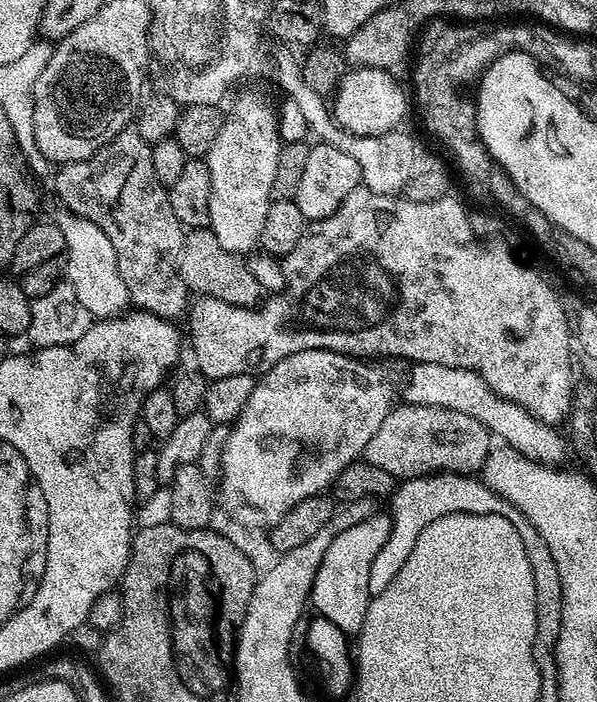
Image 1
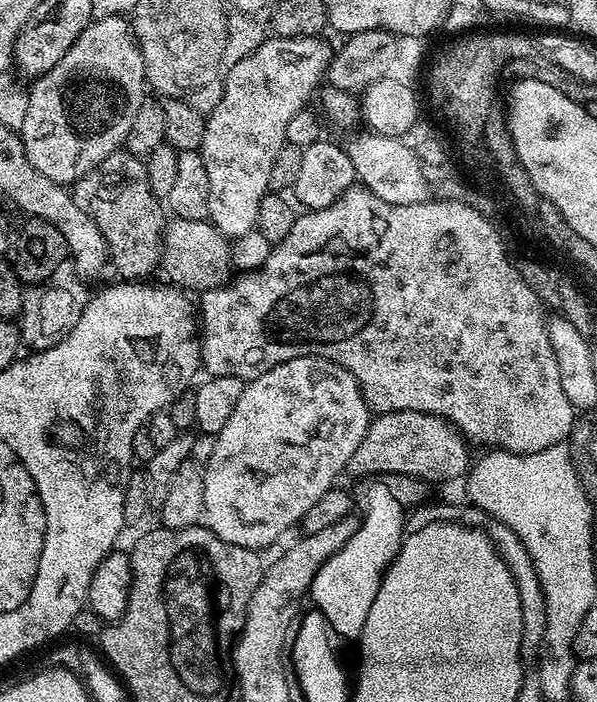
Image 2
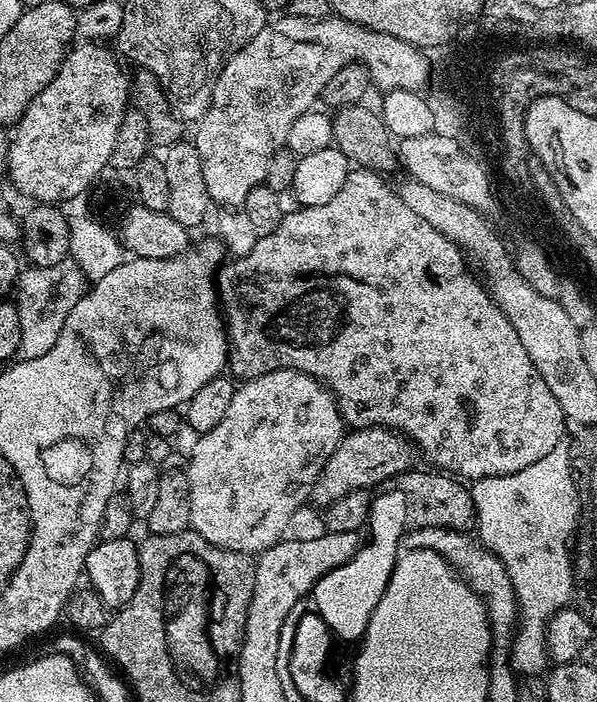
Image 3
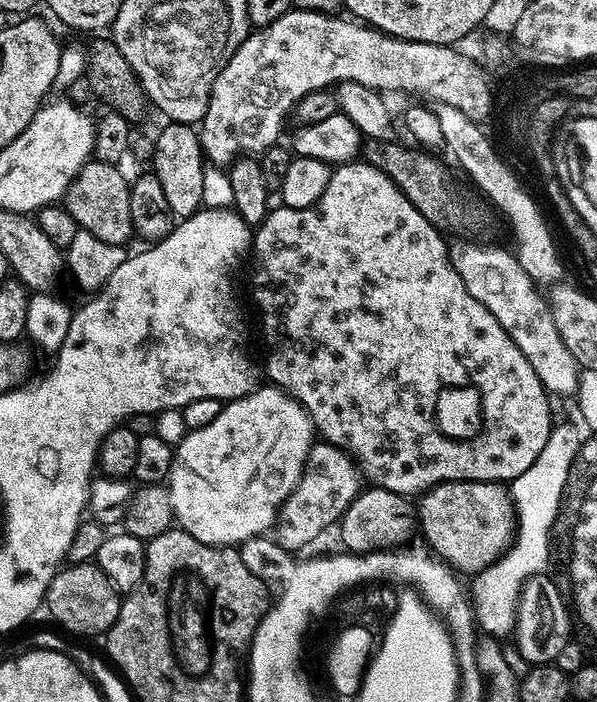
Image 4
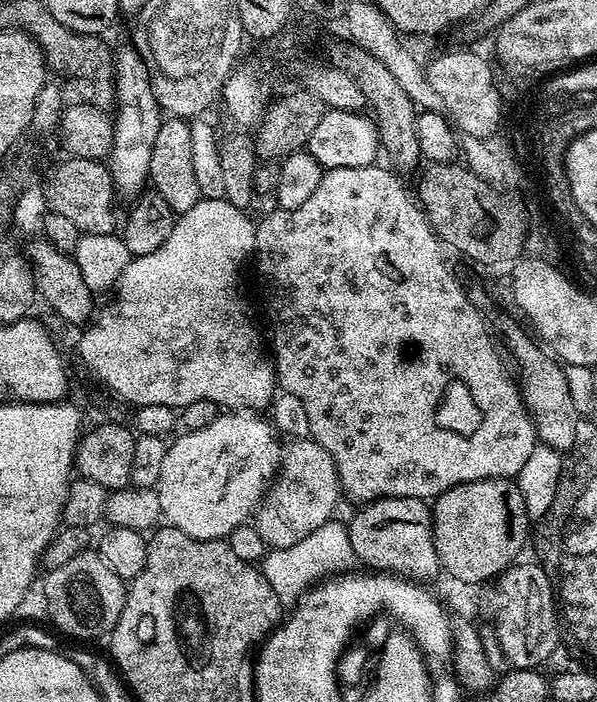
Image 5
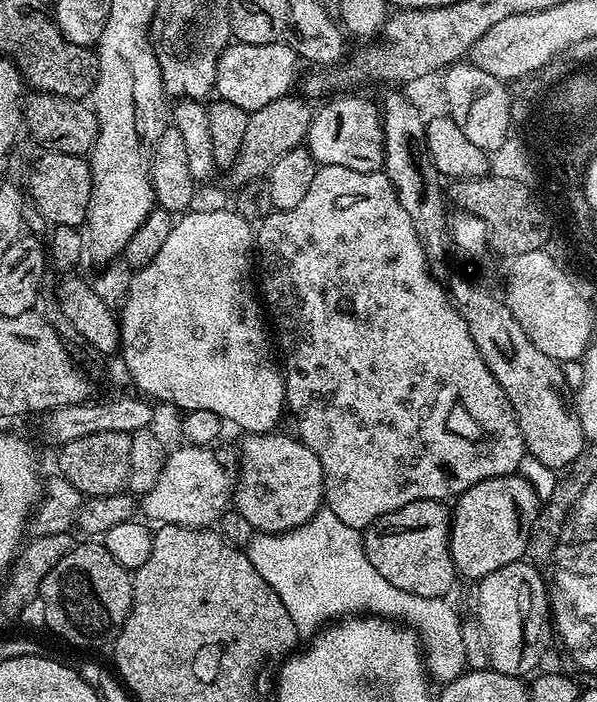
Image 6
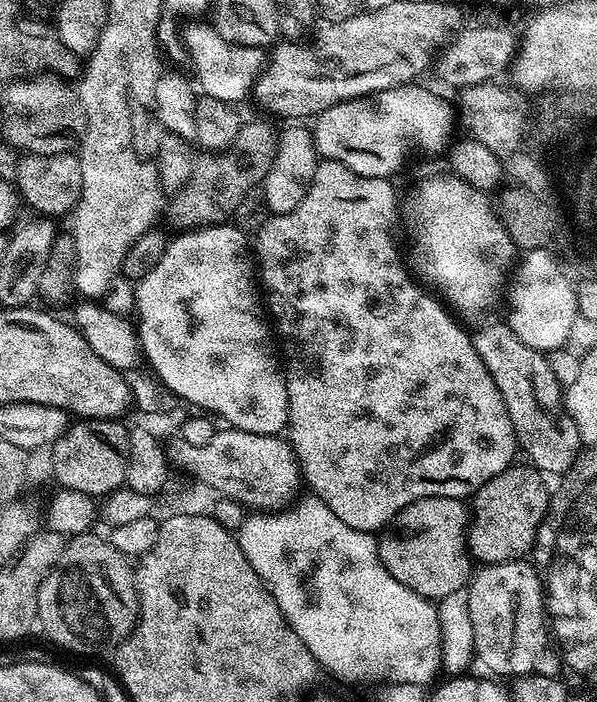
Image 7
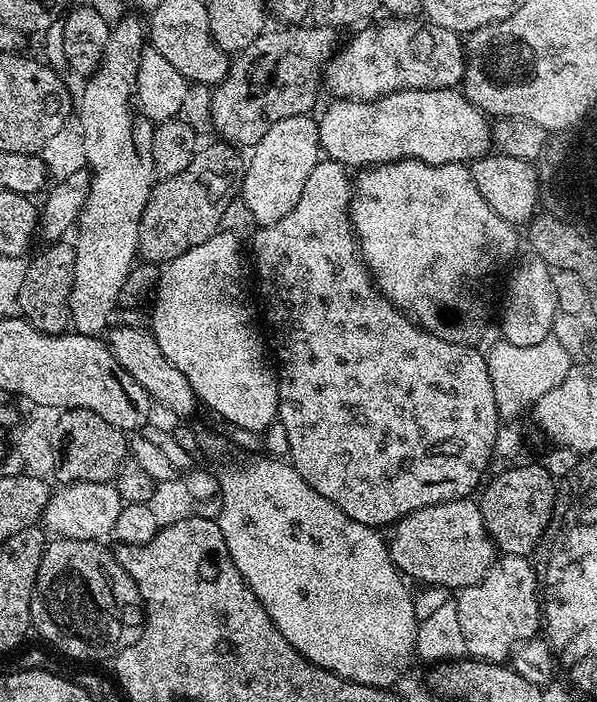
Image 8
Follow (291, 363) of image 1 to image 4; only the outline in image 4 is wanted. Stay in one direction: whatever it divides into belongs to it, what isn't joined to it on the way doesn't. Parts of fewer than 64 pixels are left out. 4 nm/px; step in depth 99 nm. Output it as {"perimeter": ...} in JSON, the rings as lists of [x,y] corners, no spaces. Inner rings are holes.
{"perimeter":[[[279,386],[267,387],[257,387],[255,390],[246,393],[242,398],[227,401],[221,407],[218,418],[214,418],[214,422],[210,422],[210,426],[191,429],[184,435],[182,442],[175,445],[172,469],[168,475],[166,487],[170,490],[170,502],[174,506],[175,523],[194,538],[198,538],[198,542],[206,542],[217,546],[239,546],[256,536],[265,535],[275,525],[276,518],[280,514],[280,507],[288,501],[288,496],[296,489],[302,478],[304,467],[308,465],[308,455],[314,443],[312,415],[294,397],[288,395],[283,388]]]}

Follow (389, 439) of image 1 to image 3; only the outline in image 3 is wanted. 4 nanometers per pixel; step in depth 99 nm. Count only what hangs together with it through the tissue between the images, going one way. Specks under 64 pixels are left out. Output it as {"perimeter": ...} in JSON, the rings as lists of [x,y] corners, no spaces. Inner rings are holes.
{"perimeter":[[[357,428],[349,431],[316,479],[311,499],[317,500],[321,506],[327,506],[351,492],[372,490],[375,484],[380,484],[383,480],[391,481],[401,472],[407,472],[413,467],[411,451],[413,449],[409,441],[390,428]]]}

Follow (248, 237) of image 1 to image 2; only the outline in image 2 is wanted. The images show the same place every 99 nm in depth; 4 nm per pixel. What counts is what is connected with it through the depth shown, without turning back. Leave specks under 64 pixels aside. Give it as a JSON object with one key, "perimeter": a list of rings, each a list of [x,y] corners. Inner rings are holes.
{"perimeter":[[[317,36],[265,38],[226,78],[222,98],[207,113],[202,142],[198,149],[202,162],[206,162],[206,174],[210,177],[210,210],[208,219],[223,236],[235,238],[253,231],[258,218],[258,202],[270,189],[270,166],[278,150],[286,143],[286,126],[294,114],[305,111],[308,99],[321,87],[328,70],[330,48]]]}

